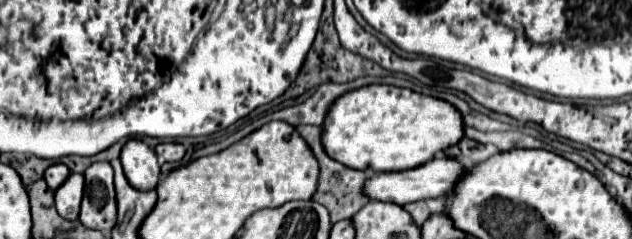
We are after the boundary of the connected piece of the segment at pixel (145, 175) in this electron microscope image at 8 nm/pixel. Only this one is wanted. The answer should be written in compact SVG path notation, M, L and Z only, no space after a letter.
M127 140L121 150L121 164L127 180L137 190L153 190L159 182L157 154L141 140Z

